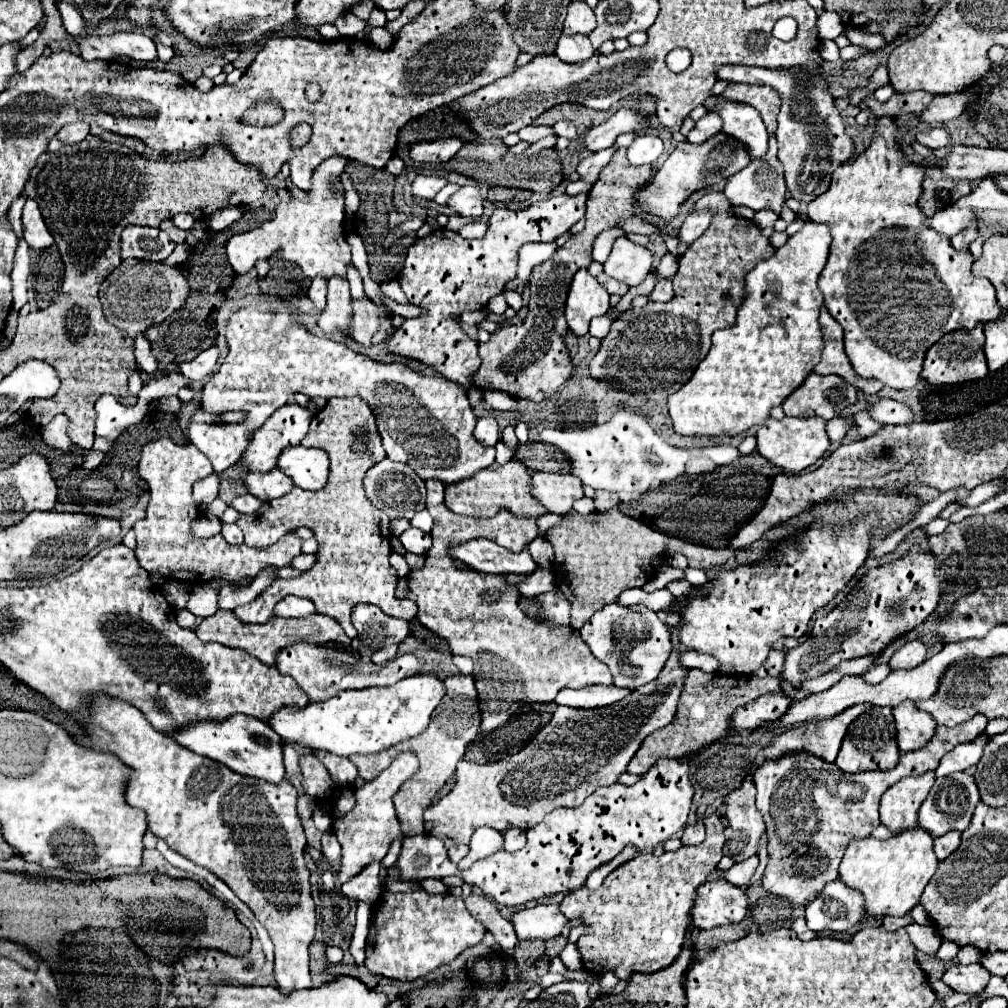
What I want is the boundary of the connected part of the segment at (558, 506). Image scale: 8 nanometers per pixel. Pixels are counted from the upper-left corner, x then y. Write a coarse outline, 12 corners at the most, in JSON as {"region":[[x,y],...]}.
{"region":[[532,472],[532,496],[556,514],[568,514],[584,496],[568,472]]}

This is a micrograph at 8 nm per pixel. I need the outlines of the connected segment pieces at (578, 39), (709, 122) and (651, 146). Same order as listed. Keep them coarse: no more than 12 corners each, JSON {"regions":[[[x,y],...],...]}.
{"regions":[[[560,36],[556,56],[568,64],[594,54],[588,36]],[[707,112],[688,134],[692,144],[702,144],[722,130],[718,114]],[[640,134],[628,148],[634,166],[654,164],[664,144],[654,134]]]}

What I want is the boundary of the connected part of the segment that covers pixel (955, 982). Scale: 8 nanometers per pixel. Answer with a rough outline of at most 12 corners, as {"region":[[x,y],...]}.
{"region":[[954,964],[942,980],[964,994],[982,992],[990,972],[982,964]]}

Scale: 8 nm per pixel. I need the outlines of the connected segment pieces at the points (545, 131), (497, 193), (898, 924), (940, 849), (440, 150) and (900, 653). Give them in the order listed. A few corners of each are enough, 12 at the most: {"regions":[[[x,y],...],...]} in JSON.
{"regions":[[[530,124],[518,132],[530,144],[554,134],[550,126]],[[496,186],[490,188],[491,202],[525,201],[529,190]],[[909,914],[904,917],[885,916],[882,926],[888,931],[896,931],[912,924]],[[960,832],[936,838],[936,858],[946,860],[962,842]],[[462,138],[416,142],[410,158],[440,164],[462,148]],[[912,640],[896,650],[892,668],[914,668],[924,662],[928,646]]]}

